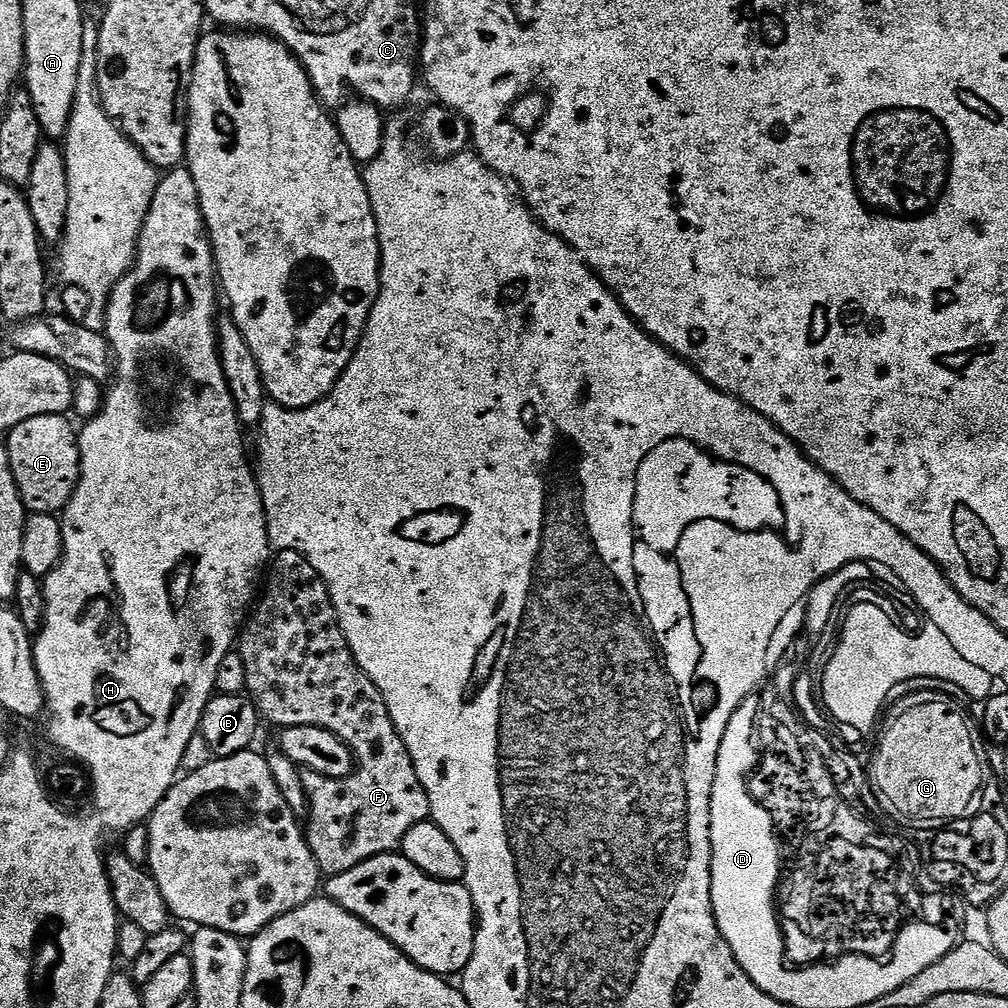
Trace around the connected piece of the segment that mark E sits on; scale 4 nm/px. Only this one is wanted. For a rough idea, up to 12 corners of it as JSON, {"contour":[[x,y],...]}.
{"contour":[[67,415],[35,416],[6,437],[20,500],[60,514],[80,480]]}

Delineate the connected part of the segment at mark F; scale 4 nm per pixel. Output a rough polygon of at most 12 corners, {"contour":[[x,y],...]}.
{"contour":[[275,553],[238,651],[267,723],[352,749],[303,773],[321,873],[396,852],[428,795],[324,580]]}

